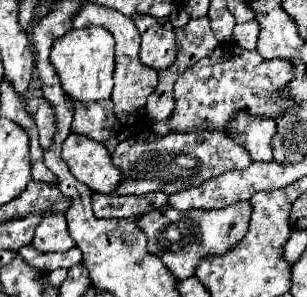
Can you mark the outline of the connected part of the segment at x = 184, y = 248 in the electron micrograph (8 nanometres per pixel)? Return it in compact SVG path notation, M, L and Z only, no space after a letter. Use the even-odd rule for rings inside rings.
M249 202L233 204L233 208L221 208L213 212L173 212L167 204L135 218L135 224L147 236L147 246L151 246L153 254L161 258L161 262L169 268L169 272L183 280L195 274L197 260L201 256L213 252L227 252L241 236L245 234L249 222Z

